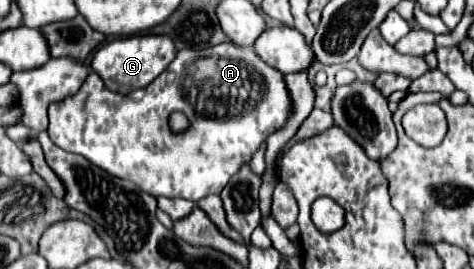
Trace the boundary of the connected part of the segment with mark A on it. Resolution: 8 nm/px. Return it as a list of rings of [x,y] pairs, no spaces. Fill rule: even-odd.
[[[222,42],[204,50],[180,50],[174,62],[152,84],[124,96],[110,92],[100,76],[90,70],[74,96],[48,106],[50,138],[56,146],[84,156],[90,164],[116,178],[134,182],[152,196],[186,198],[192,202],[208,194],[220,194],[228,180],[252,160],[252,154],[260,150],[266,138],[286,126],[292,112],[292,96],[284,74],[264,64],[252,48],[232,42]],[[176,110],[184,112],[190,120],[190,126],[182,132],[174,132],[168,124],[170,114]]]

